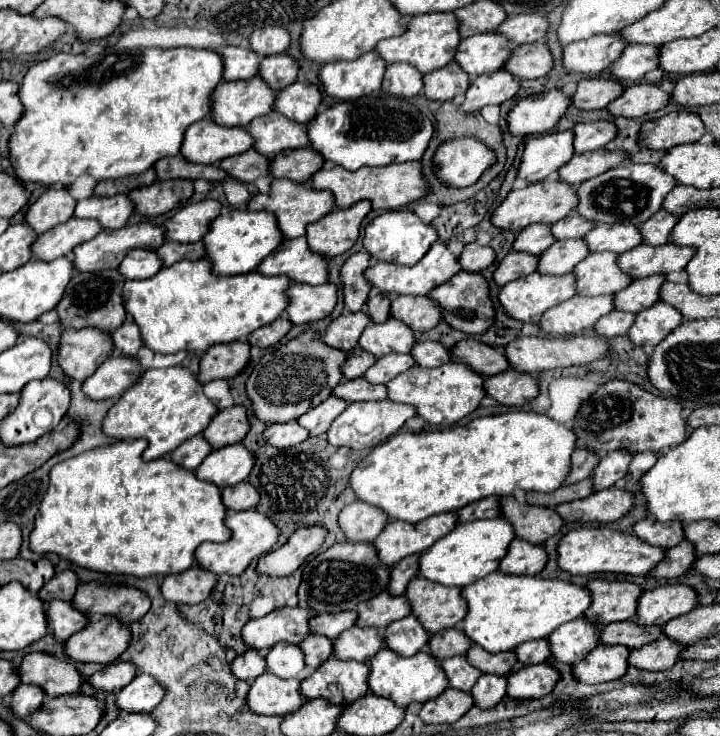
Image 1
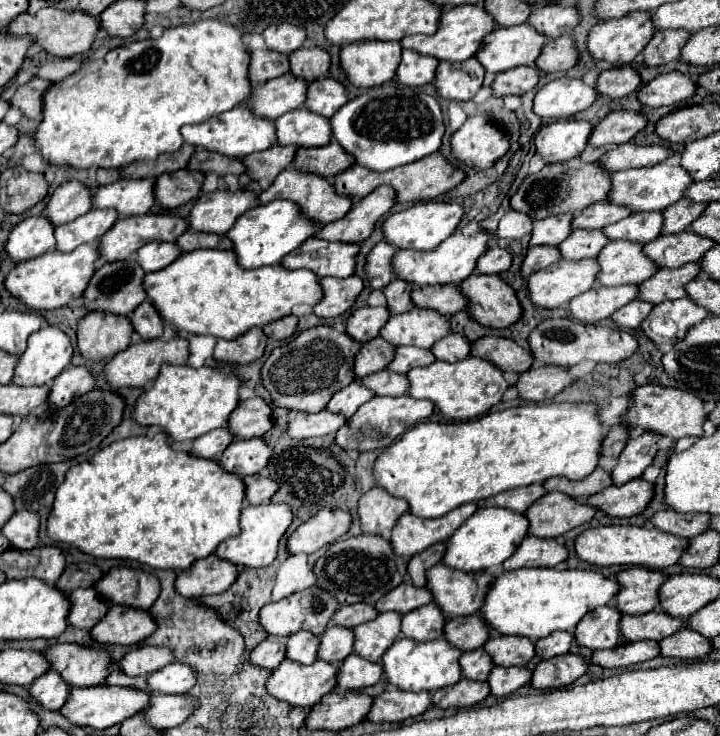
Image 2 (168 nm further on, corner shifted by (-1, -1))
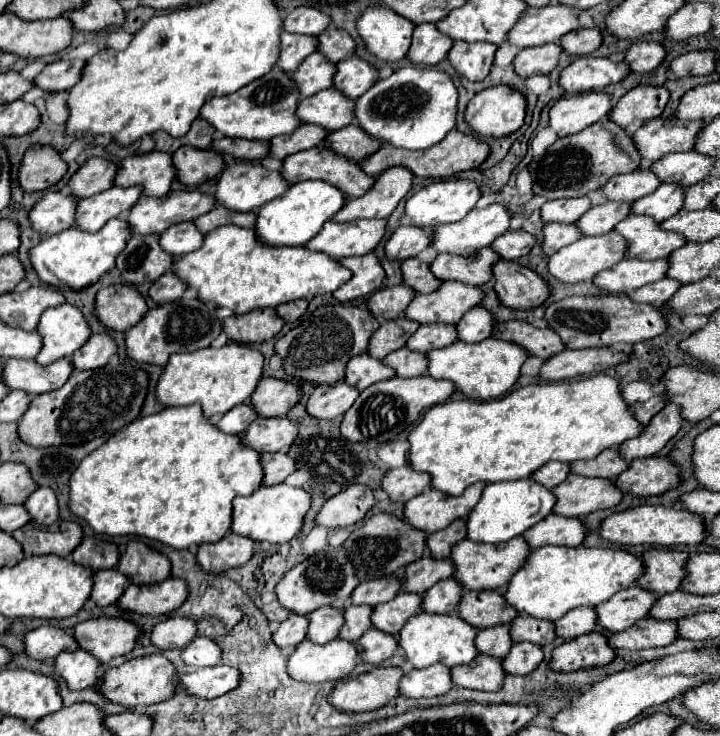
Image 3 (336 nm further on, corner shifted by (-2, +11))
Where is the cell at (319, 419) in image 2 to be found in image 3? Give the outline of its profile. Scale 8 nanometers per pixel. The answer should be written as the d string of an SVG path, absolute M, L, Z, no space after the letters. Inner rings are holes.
M337 382L333 386L317 386L307 402L307 414L313 418L333 420L343 416L353 406L357 396L359 390L345 382Z

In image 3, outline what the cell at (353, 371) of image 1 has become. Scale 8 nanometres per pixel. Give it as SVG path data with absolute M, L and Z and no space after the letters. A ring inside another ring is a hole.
M395 318L395 320L385 320L371 336L369 340L369 356L375 358L385 358L387 354L403 348L409 340L409 336L419 328L417 322Z

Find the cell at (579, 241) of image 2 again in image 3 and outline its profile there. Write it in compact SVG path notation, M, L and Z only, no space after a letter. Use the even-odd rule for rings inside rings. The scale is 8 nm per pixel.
M607 202L601 206L593 206L575 222L575 226L583 236L607 234L609 230L615 228L615 224L629 216L629 208L631 204L625 202Z

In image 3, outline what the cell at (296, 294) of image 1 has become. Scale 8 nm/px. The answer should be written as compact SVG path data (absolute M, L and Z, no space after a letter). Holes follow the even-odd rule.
M365 254L365 256L353 256L353 258L341 258L341 266L347 266L353 276L347 280L339 290L333 292L333 298L337 302L347 302L365 294L371 294L379 290L381 282L385 280L385 272L375 258L375 254Z

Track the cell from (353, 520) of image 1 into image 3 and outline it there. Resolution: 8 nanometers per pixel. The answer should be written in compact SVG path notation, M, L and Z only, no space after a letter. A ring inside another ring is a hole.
M409 466L389 470L381 480L381 490L387 492L389 500L401 504L415 498L425 488L429 488L429 476L423 472L415 472Z

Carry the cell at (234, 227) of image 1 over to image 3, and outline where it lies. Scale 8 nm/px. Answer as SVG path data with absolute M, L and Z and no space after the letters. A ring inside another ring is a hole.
M305 180L291 184L283 196L277 196L275 200L269 200L259 208L257 220L255 220L255 234L261 244L267 246L303 246L307 240L311 240L319 228L343 206L345 196L331 184L323 180Z

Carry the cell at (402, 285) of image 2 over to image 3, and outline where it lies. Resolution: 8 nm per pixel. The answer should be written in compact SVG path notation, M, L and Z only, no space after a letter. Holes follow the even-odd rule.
M407 258L401 264L401 272L403 272L403 284L409 286L411 290L415 290L417 294L429 294L435 292L437 286L441 284L441 280L437 280L431 270L429 264L417 260L417 258Z

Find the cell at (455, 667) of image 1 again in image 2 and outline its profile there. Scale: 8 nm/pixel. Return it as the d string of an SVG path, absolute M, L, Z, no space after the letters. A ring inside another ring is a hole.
M482 648L464 652L460 658L460 666L462 666L462 674L466 678L472 678L472 680L486 680L490 670L492 670L490 668L490 656Z

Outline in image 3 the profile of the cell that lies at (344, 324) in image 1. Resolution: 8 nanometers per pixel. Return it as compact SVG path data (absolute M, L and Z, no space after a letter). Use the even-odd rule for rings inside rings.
M405 284L393 286L393 288L381 288L373 292L367 300L367 310L377 318L377 320L391 320L397 318L407 304L413 298L413 290L407 288Z

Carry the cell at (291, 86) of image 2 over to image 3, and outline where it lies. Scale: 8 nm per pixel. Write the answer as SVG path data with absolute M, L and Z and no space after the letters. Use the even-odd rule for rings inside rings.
M313 52L311 56L307 56L307 60L303 60L303 64L299 64L291 80L295 80L299 96L307 98L325 88L331 88L333 72L335 64L329 64L319 52Z

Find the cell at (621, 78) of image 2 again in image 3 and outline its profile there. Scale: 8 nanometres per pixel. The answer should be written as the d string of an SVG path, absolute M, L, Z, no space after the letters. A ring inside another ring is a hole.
M635 42L627 54L625 54L625 64L641 74L641 72L651 72L655 70L665 58L665 48L659 42Z

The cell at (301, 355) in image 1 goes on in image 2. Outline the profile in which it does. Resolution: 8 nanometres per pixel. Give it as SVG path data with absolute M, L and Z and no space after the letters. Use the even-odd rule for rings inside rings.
M320 324L308 328L294 336L290 342L272 350L270 358L262 368L262 384L270 392L276 406L298 412L320 412L340 388L356 378L354 358L360 348L360 342L352 340L332 326Z

